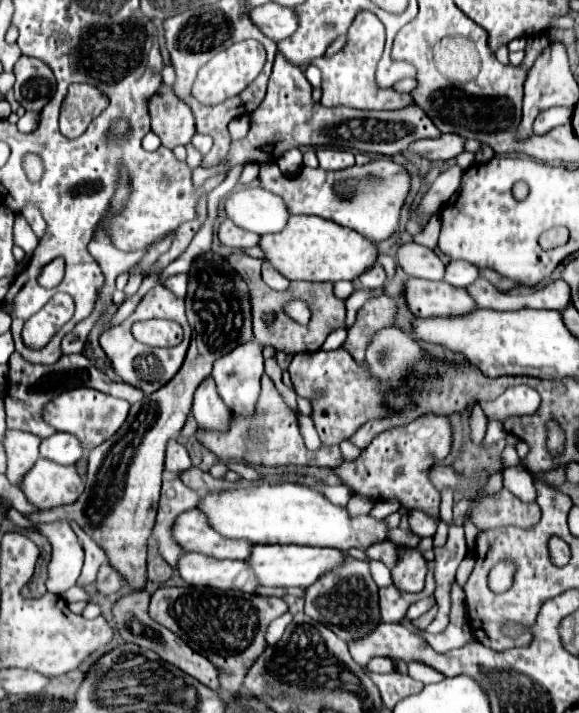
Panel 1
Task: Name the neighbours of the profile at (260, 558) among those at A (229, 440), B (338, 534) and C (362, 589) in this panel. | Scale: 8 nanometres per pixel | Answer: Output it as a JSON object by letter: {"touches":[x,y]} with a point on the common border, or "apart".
{"A":"apart","B":{"touches":[303,544]},"C":{"touches":[327,573]}}

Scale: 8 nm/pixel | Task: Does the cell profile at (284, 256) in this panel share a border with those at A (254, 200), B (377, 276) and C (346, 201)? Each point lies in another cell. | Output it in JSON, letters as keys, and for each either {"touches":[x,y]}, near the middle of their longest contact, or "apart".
{"A":{"touches":[280,230]},"B":{"touches":[367,270]},"C":{"touches":[339,224]}}

